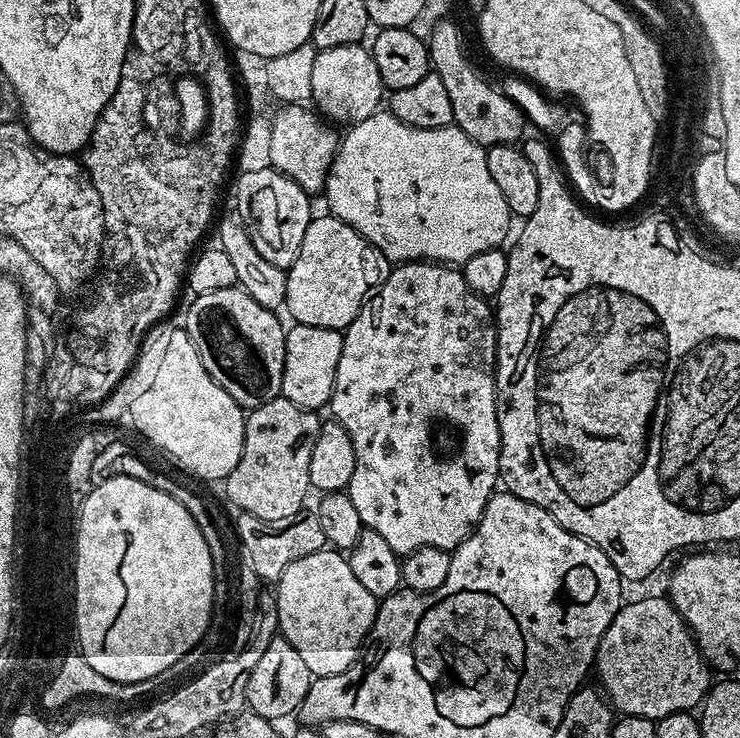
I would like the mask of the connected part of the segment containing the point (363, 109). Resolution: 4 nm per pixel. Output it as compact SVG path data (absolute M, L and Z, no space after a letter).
M361 43L323 48L317 51L312 69L311 101L329 121L353 124L365 120L382 104L385 87L371 51Z

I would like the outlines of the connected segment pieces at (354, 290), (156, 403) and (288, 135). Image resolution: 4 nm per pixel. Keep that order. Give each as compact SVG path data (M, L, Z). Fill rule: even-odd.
M325 214L325 216L317 215L310 222L310 226L306 226L306 238L302 238L302 246L298 250L298 258L294 258L291 268L287 269L288 281L286 282L286 312L289 312L291 318L297 324L305 324L306 326L322 326L323 328L339 328L341 330L347 328L350 322L354 322L354 318L358 314L358 310L364 304L365 300L380 287L380 283L387 280L390 271L390 261L384 257L380 251L365 236L360 236L352 225L342 222L336 216Z
M161 322L148 329L144 334L144 342L140 346L135 359L137 367L148 368L152 377L148 384L160 392L127 392L115 391L103 405L105 417L128 415L128 420L153 444L161 448L168 456L173 456L186 471L200 480L217 480L223 482L238 466L238 458L242 458L242 442L244 441L245 409L239 402L230 398L214 378L207 376L206 366L202 366L202 358L198 358L198 350L194 350L194 342L190 342L187 330L182 326L176 328L169 322ZM200 383L204 383L204 392L196 392Z
M303 103L281 107L281 112L271 117L270 164L282 174L286 174L302 190L309 194L323 193L328 183L328 173L332 171L332 160L340 147L341 137L327 119L321 118L311 107Z

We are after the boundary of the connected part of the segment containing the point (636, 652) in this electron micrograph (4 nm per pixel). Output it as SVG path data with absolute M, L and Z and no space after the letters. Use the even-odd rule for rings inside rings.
M644 596L641 600L621 603L618 614L610 622L596 651L595 671L600 671L599 687L608 697L613 709L626 716L641 716L657 721L670 714L699 709L708 695L709 665L692 637L688 623L678 614L671 600L660 596Z

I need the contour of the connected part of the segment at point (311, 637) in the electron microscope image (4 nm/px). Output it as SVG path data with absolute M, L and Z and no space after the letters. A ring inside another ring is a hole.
M343 551L315 552L290 562L275 581L274 595L279 635L298 650L313 677L342 674L358 659L372 629L378 600L354 578Z

